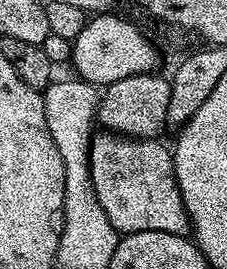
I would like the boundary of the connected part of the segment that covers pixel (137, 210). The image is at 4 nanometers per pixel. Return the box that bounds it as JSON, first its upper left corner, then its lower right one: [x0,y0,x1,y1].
[89,131,191,237]

